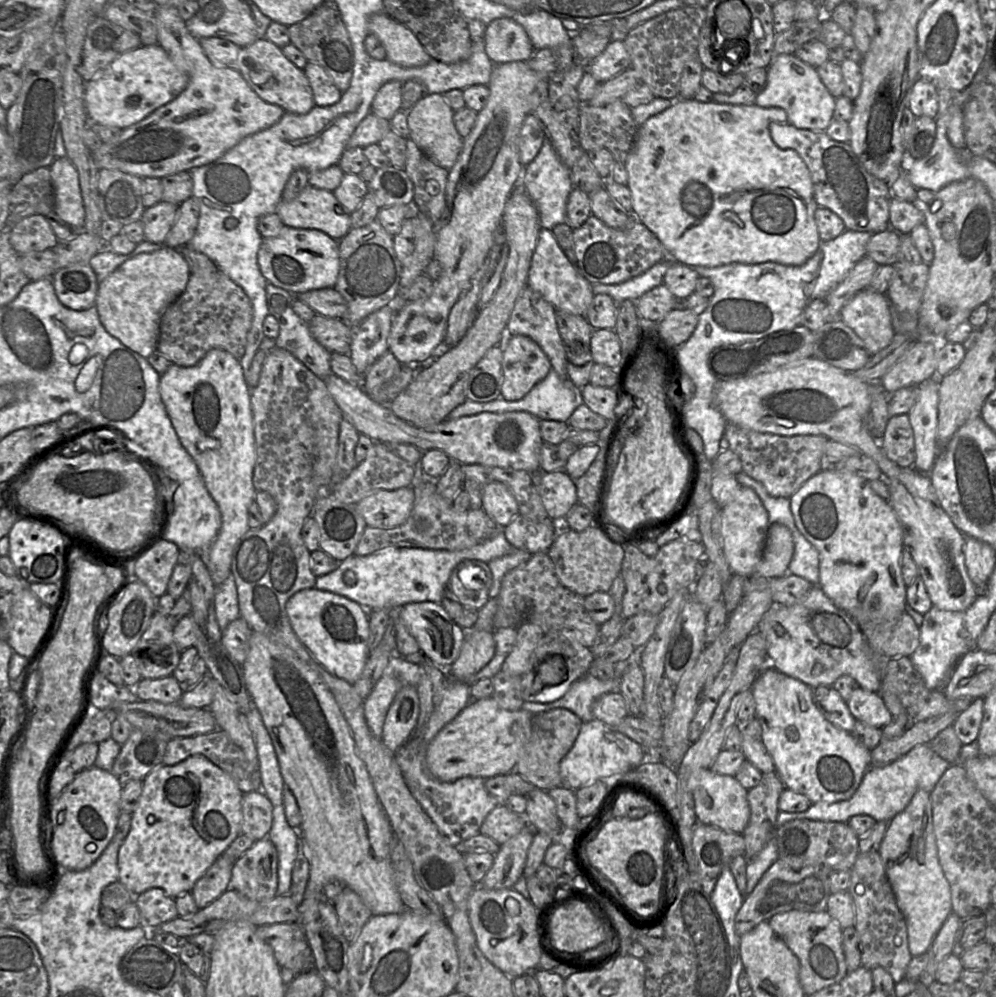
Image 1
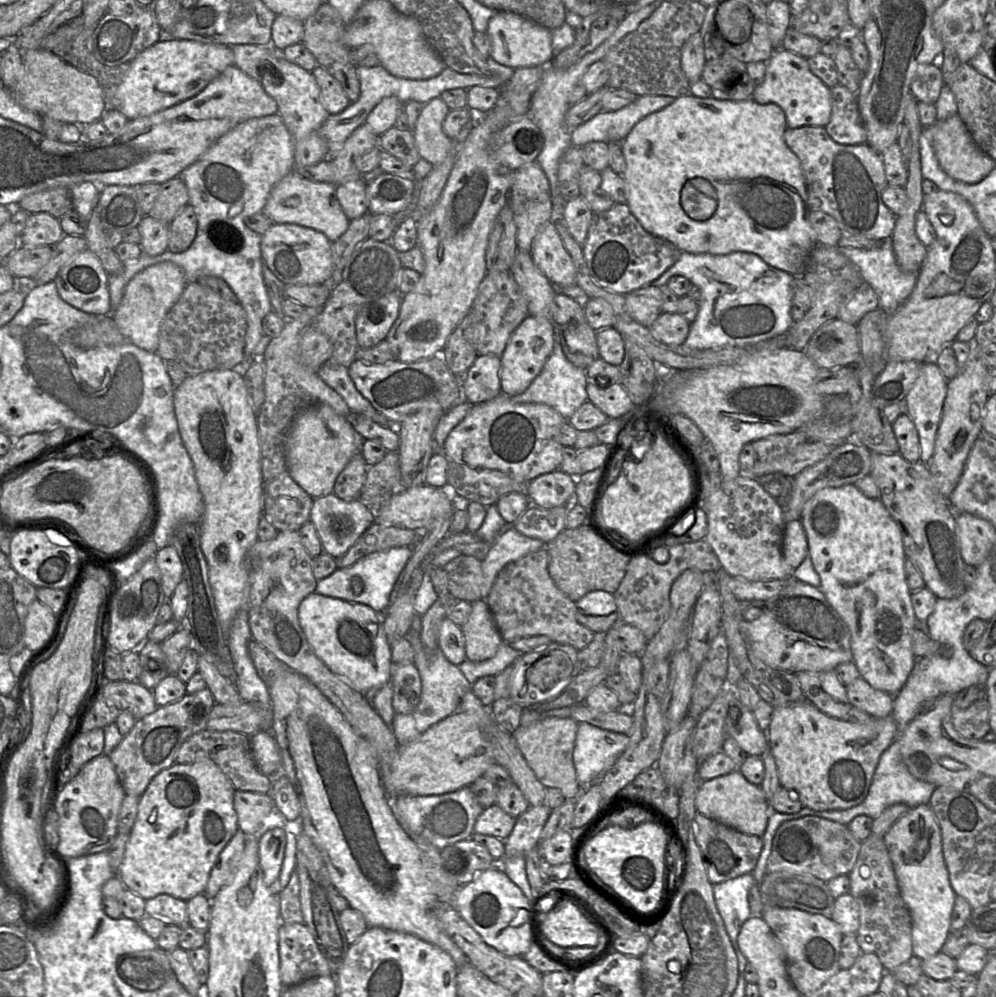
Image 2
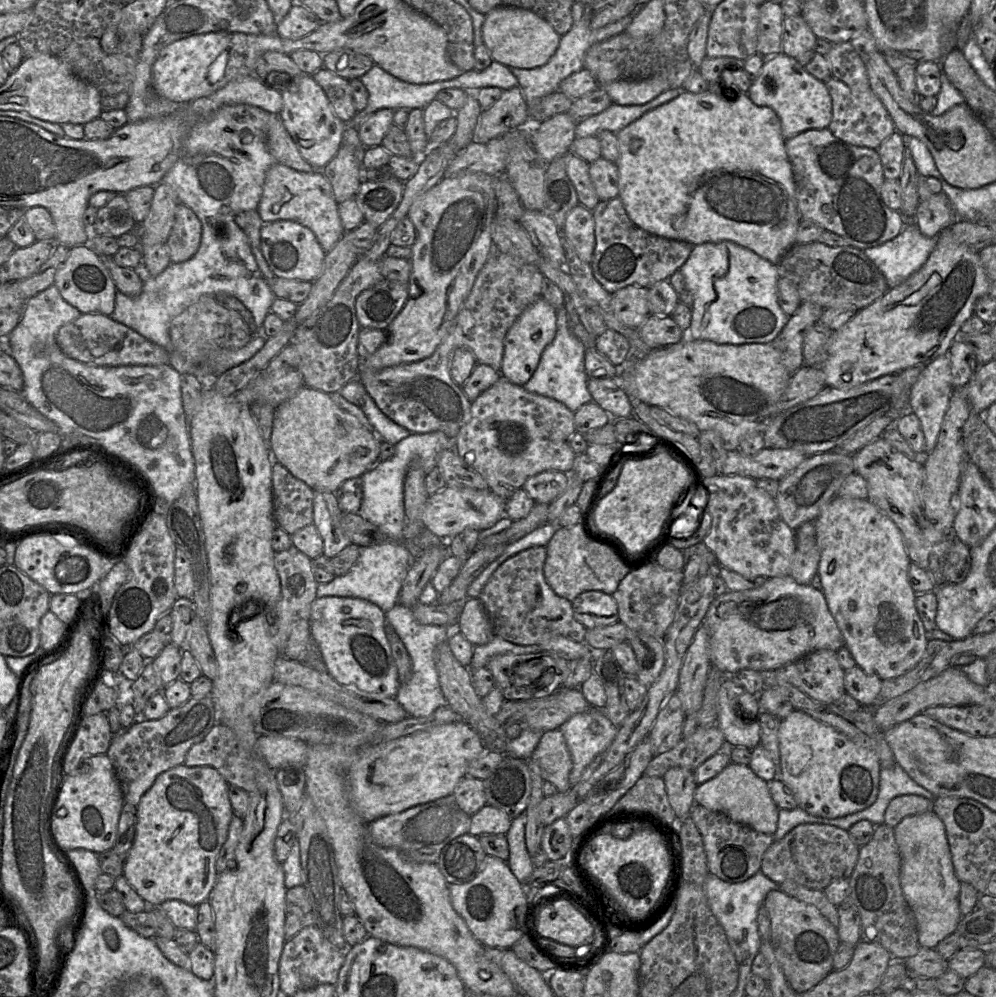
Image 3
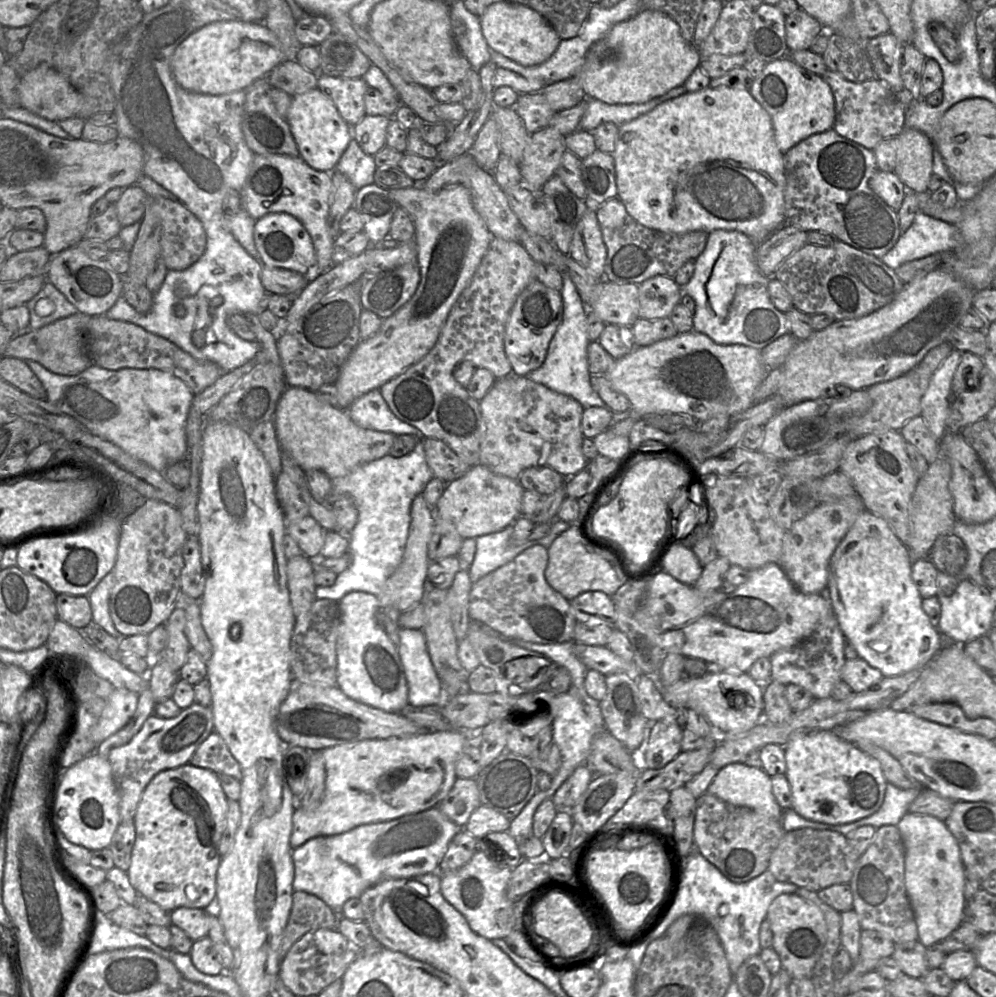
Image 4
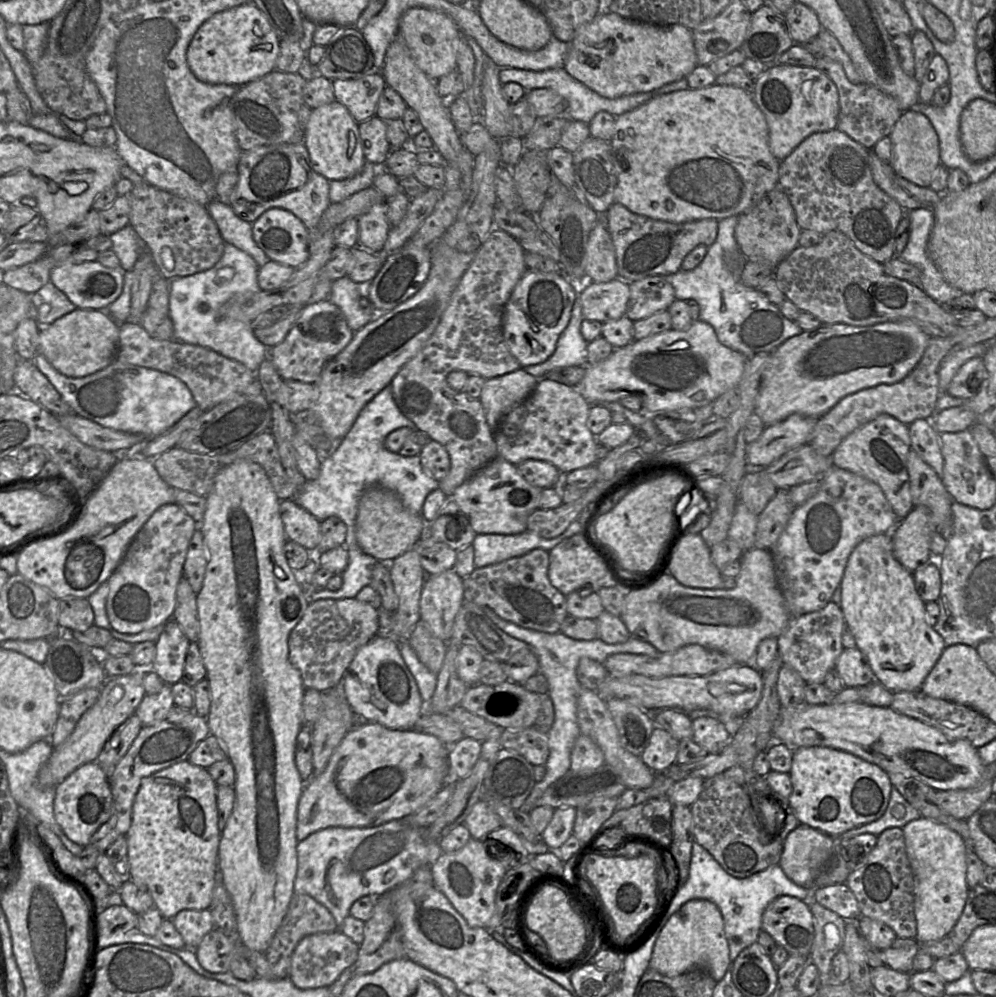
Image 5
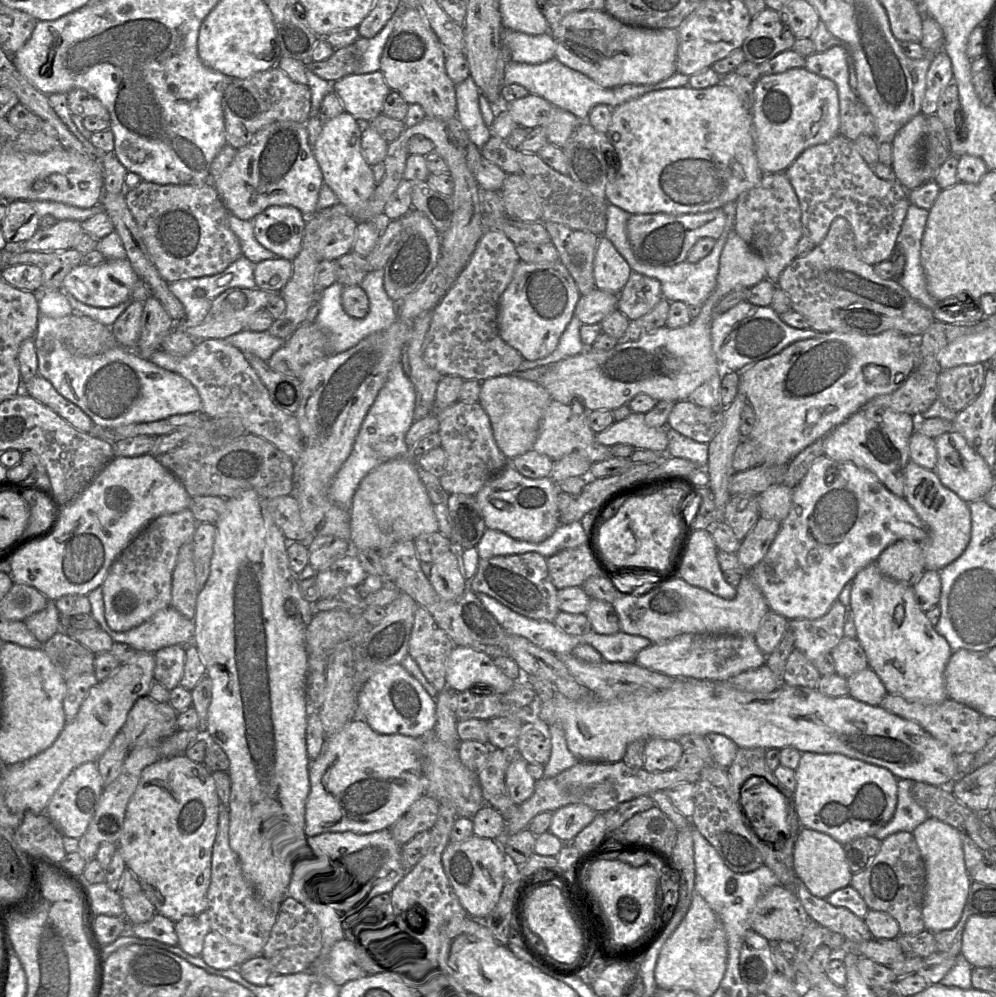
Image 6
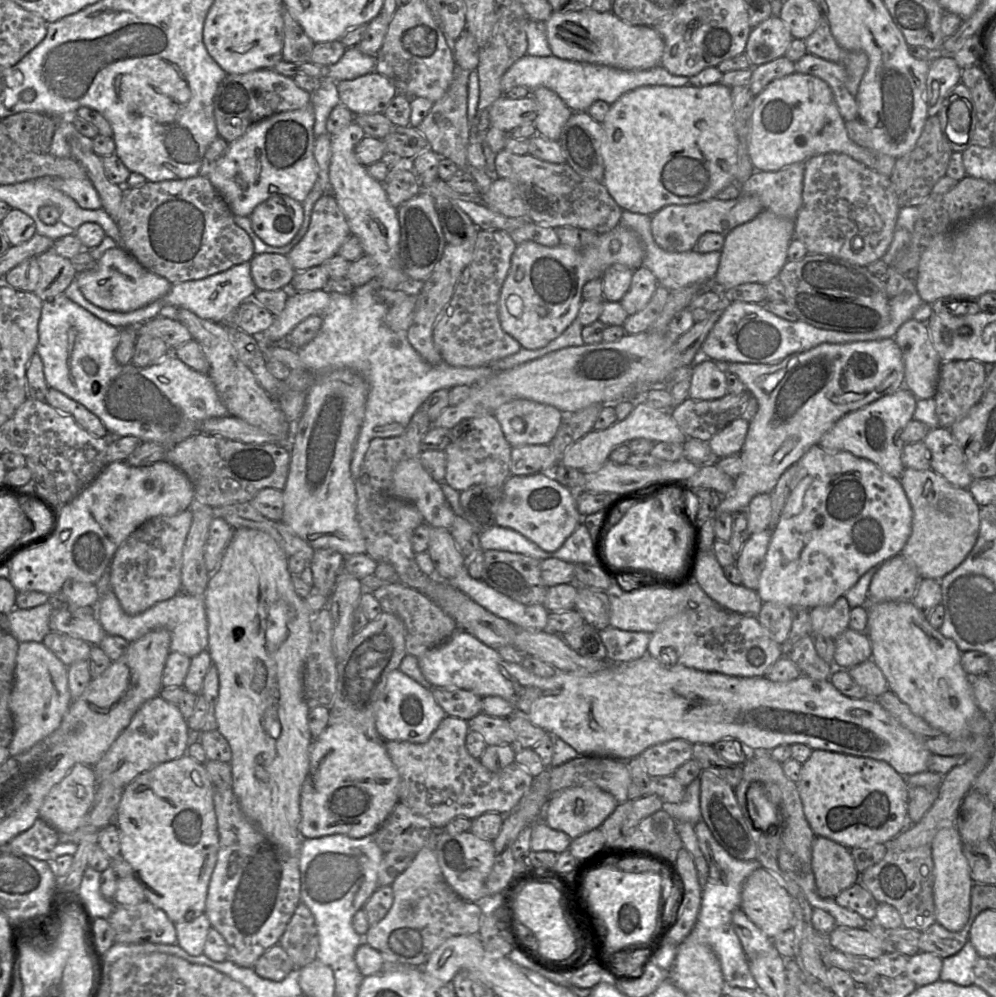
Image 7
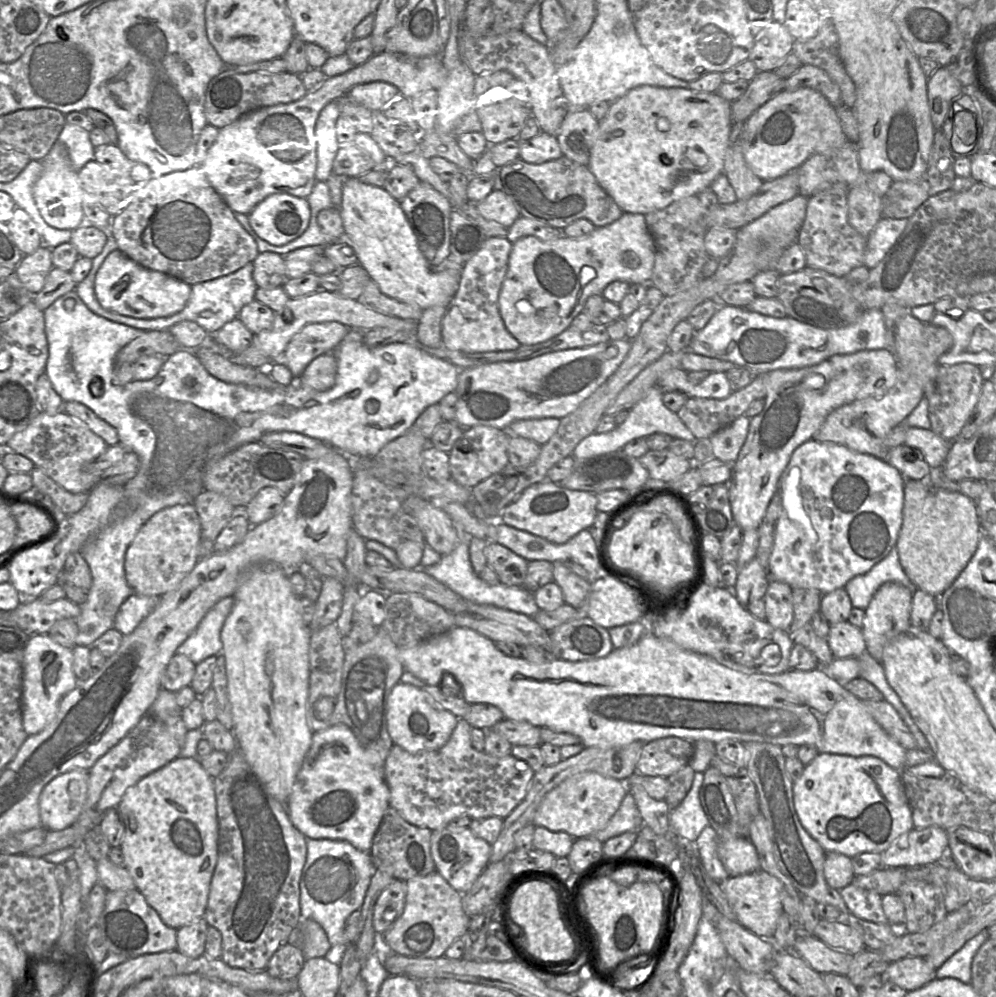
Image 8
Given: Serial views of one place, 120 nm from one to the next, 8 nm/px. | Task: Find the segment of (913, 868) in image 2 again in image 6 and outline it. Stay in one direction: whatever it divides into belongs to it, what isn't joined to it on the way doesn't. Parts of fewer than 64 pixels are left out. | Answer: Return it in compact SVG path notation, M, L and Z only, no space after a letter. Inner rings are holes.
M928 817L912 832L926 867L926 889L922 910L925 930L949 930L958 923L972 883L967 872L960 832L951 825Z

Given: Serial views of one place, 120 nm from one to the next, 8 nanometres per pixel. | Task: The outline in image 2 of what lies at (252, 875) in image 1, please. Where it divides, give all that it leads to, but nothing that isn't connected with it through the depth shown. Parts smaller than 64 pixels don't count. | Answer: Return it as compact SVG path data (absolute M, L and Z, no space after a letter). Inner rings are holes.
M272 826L259 838L259 864L267 886L278 884L285 854L286 831L281 826Z

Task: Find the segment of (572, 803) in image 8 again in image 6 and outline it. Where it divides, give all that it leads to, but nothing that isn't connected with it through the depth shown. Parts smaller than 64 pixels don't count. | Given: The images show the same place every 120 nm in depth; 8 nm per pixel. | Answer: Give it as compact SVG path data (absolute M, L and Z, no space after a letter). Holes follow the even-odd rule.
M570 804L553 813L549 832L563 843L572 843L573 839L587 827L598 812L584 804Z

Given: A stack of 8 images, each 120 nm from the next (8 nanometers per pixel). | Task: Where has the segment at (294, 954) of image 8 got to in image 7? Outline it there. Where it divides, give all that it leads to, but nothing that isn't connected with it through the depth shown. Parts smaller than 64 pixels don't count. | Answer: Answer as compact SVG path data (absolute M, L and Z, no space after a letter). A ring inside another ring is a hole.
M278 944L266 950L253 966L259 977L271 981L283 980L294 969L293 962Z

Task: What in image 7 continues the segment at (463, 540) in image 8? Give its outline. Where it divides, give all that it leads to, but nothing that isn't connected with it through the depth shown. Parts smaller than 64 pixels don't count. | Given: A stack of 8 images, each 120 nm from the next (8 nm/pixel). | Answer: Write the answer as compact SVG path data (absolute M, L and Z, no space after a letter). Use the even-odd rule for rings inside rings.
M466 566L455 577L444 581L459 589L495 616L516 627L529 631L545 631L547 628L550 612L543 605L524 605L511 599L483 580L472 578Z

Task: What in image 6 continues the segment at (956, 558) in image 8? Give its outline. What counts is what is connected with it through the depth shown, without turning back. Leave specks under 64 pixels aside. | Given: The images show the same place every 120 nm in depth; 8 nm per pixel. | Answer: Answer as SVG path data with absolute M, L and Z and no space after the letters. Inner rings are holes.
M909 460L905 469L904 498L926 525L928 538L920 542L925 569L940 571L955 561L967 548L971 537L971 514L968 503L945 487L934 470L925 469Z

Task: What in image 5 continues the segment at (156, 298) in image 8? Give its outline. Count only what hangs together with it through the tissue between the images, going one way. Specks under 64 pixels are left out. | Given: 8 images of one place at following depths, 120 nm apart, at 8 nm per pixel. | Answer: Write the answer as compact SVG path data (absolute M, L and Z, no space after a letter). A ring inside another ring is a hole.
M66 261L55 265L50 271L50 282L61 290L79 309L104 310L121 294L124 272L120 268L109 268L98 261Z

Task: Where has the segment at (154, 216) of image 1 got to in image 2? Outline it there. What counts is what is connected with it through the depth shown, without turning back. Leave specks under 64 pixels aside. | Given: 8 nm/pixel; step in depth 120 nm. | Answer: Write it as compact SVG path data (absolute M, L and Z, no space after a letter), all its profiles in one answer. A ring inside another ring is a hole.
M144 215L137 229L141 235L140 247L142 252L149 256L157 256L168 250L169 225Z

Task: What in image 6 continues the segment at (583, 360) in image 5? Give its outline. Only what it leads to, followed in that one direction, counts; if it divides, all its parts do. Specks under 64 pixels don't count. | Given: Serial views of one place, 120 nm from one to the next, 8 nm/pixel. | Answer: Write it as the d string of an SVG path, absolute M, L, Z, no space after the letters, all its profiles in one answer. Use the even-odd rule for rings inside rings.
M574 313L571 321L560 337L556 349L546 357L535 361L524 359L520 364L518 371L524 371L539 366L549 365L583 352L585 349L587 349L587 347L583 344L580 337L581 325L581 321Z

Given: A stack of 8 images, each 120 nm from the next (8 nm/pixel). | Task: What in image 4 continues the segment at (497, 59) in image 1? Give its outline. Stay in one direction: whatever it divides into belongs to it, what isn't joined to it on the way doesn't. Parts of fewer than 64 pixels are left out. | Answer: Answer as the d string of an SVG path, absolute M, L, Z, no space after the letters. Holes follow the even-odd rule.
M499 1L489 5L481 16L481 28L491 49L524 66L549 59L561 41L554 26L542 14L522 3Z

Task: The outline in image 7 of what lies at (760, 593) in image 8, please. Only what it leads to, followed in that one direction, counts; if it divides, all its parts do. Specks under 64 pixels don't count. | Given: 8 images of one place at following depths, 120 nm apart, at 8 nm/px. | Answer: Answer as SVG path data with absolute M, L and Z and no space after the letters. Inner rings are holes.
M769 528L750 535L736 557L735 566L741 575L742 585L749 589L756 591L758 588L771 535L772 529Z

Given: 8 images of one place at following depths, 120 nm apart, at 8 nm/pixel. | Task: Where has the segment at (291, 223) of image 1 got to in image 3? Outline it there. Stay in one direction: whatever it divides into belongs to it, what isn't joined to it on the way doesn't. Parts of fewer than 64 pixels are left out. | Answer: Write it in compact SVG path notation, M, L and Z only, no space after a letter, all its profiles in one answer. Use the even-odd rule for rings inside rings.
M274 163L266 172L257 212L263 224L292 220L307 227L315 234L326 253L346 233L332 187L322 171L300 172L283 164Z

